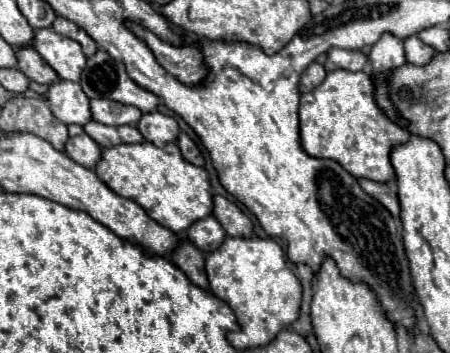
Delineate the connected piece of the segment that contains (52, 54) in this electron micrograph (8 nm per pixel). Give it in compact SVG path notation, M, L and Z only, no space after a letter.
M43 28L35 32L33 48L59 74L59 78L79 82L87 62L79 42L57 34L53 28Z

